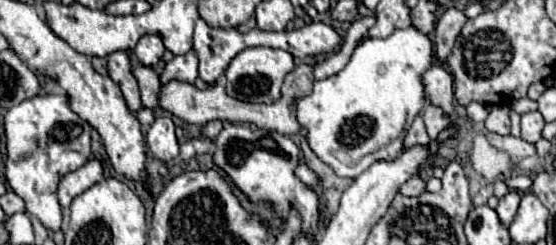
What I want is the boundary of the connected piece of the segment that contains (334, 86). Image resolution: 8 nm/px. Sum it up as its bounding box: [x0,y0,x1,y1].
[296,26,434,178]

